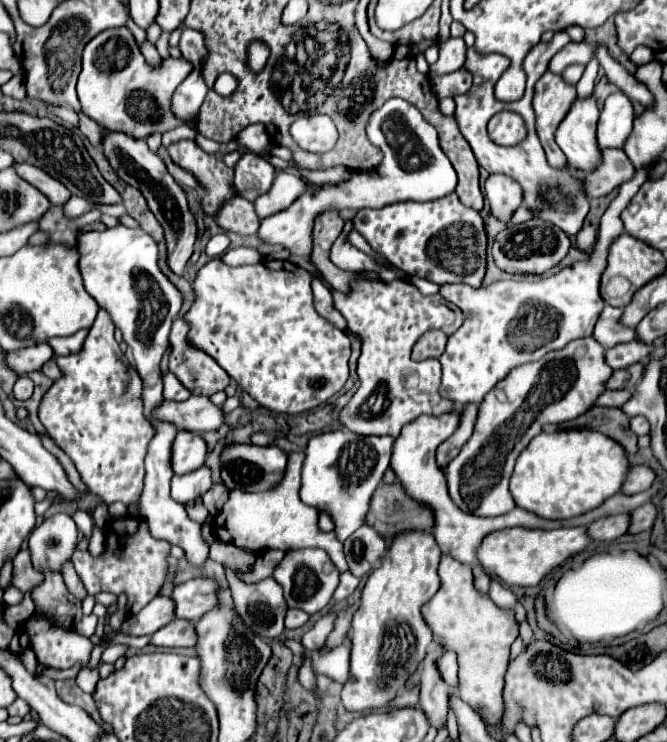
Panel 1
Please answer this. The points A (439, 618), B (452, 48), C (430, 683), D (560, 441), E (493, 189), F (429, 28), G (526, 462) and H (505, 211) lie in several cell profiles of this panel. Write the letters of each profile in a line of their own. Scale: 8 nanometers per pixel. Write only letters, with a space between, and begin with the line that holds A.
A
B
C
D G
E H
F

